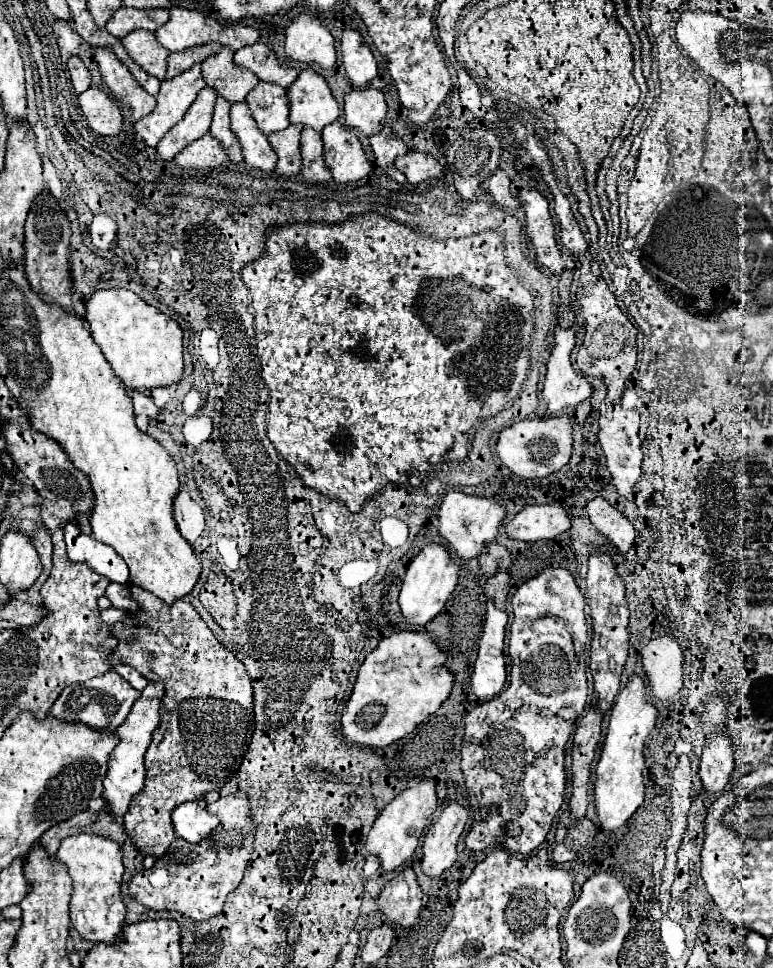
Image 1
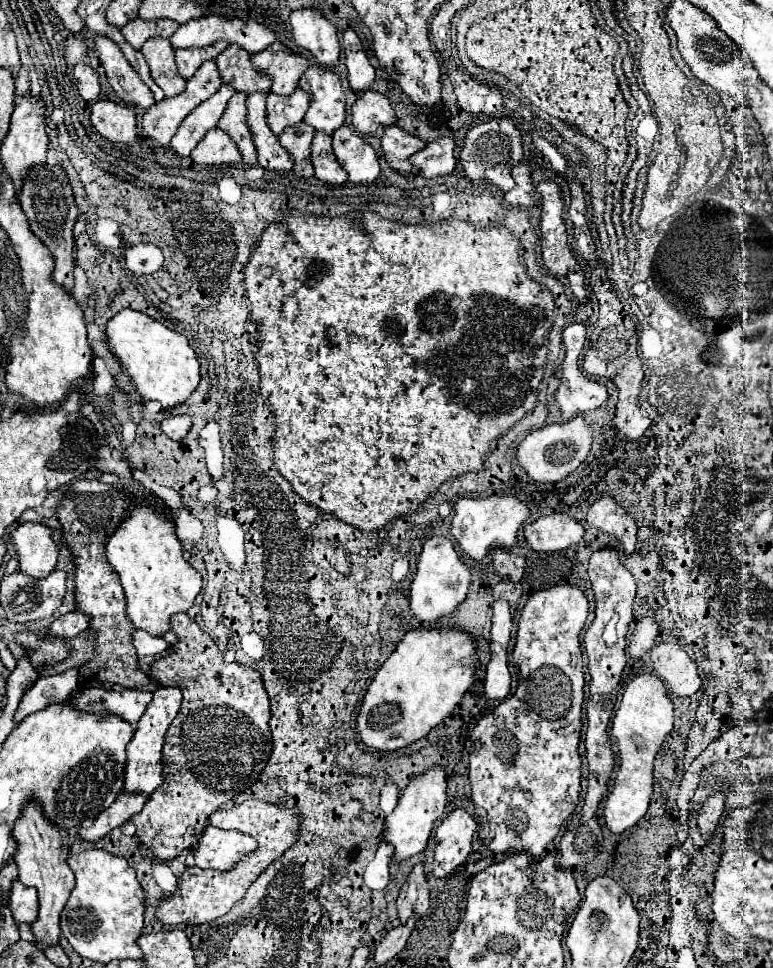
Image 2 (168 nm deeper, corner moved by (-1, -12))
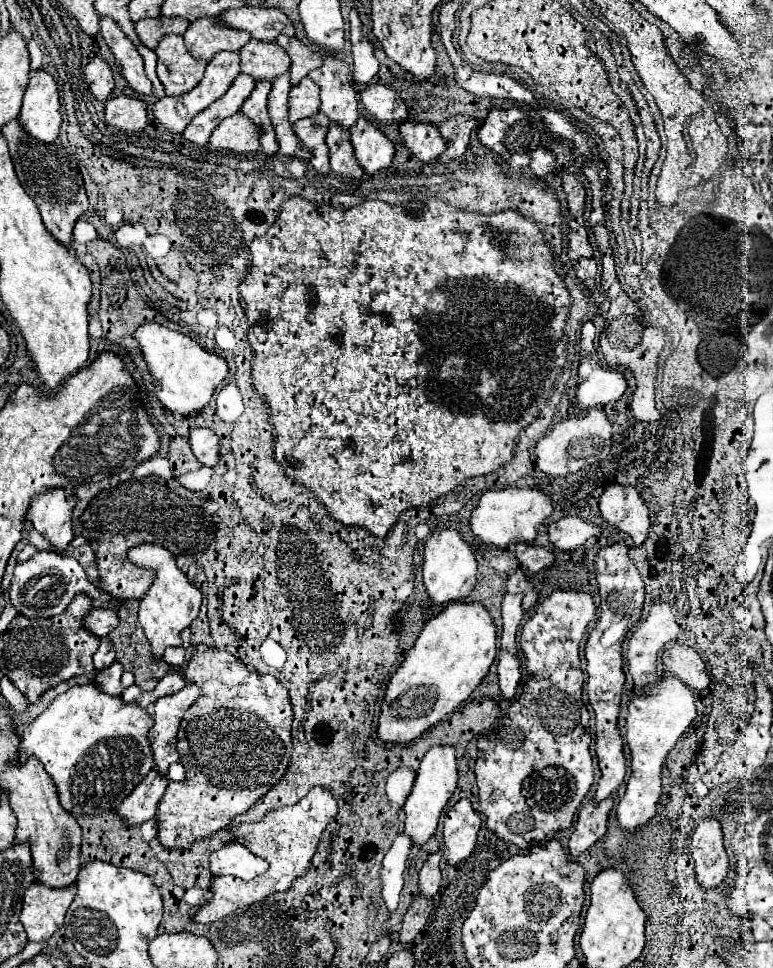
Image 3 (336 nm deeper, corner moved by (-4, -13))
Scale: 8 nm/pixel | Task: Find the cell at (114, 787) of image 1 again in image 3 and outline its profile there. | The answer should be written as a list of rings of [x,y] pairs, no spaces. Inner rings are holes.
[[[188,684],[180,692],[158,698],[154,702],[154,726],[148,734],[148,740],[152,744],[156,770],[162,776],[168,774],[170,764],[180,762],[180,756],[178,756],[178,750],[176,750],[178,726],[180,726],[180,720],[186,714],[186,708],[190,708],[198,700],[200,694],[202,692],[200,692],[198,686]]]

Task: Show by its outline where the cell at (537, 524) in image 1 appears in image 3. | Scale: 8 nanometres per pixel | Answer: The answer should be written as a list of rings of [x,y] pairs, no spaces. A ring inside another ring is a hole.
[[[566,516],[566,518],[558,520],[558,522],[552,522],[548,526],[548,534],[550,534],[550,542],[556,548],[572,552],[578,546],[582,546],[588,538],[600,536],[600,528],[596,524],[584,522],[582,518]]]

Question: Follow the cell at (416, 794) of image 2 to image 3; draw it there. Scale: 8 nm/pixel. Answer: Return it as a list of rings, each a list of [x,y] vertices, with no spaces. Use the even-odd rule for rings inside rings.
[[[450,744],[432,746],[420,762],[414,788],[412,788],[412,792],[410,792],[410,796],[404,804],[404,812],[406,812],[404,834],[410,836],[414,844],[426,844],[430,840],[430,836],[434,834],[434,830],[438,826],[440,812],[444,810],[448,800],[452,798],[456,782],[458,782],[458,770],[456,770],[456,750],[454,750],[454,746],[450,746]]]

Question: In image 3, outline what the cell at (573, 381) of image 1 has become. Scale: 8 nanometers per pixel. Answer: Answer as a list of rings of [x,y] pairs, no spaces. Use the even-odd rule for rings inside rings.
[[[592,321],[582,326],[580,339],[582,352],[578,368],[580,384],[576,392],[576,400],[582,408],[594,408],[594,406],[604,406],[608,402],[616,402],[628,388],[622,372],[602,366],[598,350],[594,346],[595,334],[596,328]]]

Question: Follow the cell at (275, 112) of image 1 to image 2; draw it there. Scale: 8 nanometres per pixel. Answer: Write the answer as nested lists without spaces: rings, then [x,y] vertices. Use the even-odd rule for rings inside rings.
[[[297,89],[289,97],[281,97],[275,93],[269,93],[267,97],[267,123],[269,129],[279,135],[283,129],[299,123],[309,107],[309,97],[303,89]]]

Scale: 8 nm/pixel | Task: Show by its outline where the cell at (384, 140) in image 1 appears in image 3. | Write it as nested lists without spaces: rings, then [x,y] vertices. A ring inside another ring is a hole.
[[[406,120],[400,124],[400,134],[402,144],[422,162],[434,162],[446,150],[446,140],[432,122]]]

